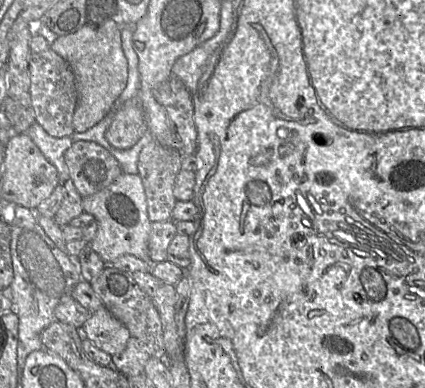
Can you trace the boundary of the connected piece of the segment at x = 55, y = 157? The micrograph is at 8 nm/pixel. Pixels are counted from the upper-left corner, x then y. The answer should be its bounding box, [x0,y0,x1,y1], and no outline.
[21,123,73,184]

